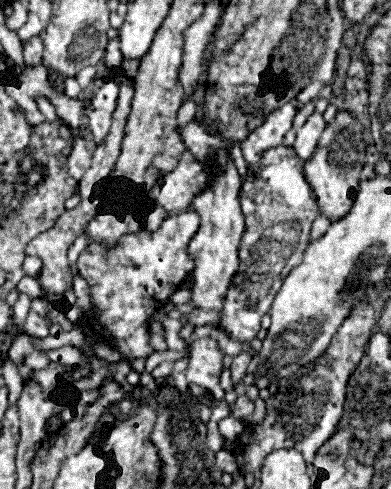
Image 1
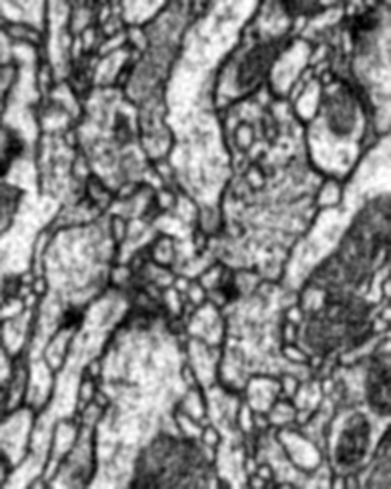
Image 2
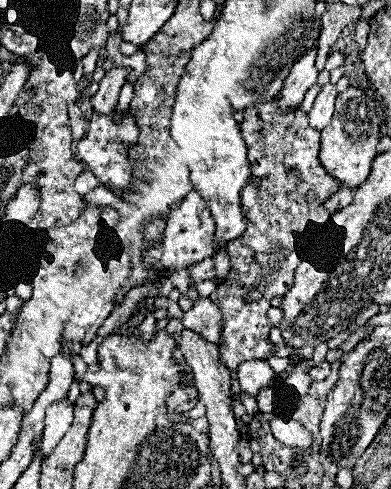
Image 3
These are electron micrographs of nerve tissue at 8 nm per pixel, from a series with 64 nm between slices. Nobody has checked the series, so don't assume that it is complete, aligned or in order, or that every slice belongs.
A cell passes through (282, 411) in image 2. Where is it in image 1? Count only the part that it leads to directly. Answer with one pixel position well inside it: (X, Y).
(243, 407)

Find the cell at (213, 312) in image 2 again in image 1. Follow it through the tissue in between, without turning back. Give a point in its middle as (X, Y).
(206, 358)

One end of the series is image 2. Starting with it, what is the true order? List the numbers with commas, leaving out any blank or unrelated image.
2, 3, 1

